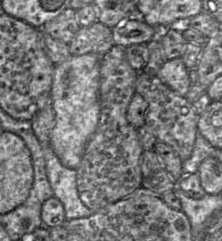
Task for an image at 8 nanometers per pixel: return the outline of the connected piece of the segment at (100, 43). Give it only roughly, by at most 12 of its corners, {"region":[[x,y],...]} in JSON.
{"region":[[96,20],[81,26],[71,55],[105,55],[114,46],[112,28]]}

